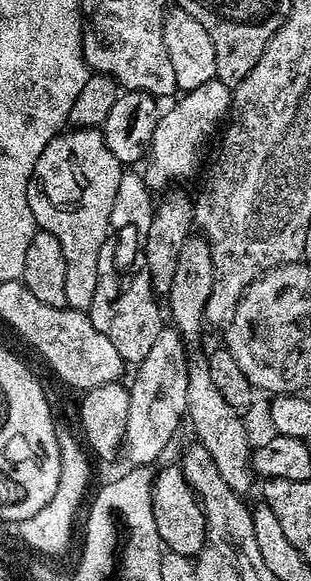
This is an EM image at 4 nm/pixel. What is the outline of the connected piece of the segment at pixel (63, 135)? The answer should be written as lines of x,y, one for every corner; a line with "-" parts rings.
67,128
53,137
48,147
44,147
44,151
40,151
40,159
36,159
34,164
28,183
28,207
32,207
35,226
60,239
60,247
64,251
64,295
69,308
89,310
96,295
100,247
104,247
112,233
112,202
116,200
116,187
120,187
123,172
122,162
116,159
116,155
112,155
112,151
108,151
108,143
101,128

